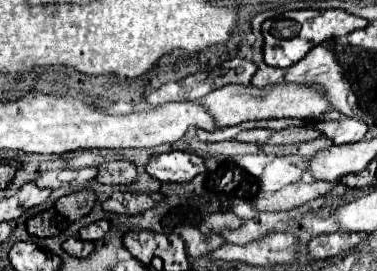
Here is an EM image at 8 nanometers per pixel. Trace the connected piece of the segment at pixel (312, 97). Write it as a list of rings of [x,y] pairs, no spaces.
[[[225,85],[203,99],[199,99],[199,105],[207,109],[207,113],[215,119],[215,127],[231,127],[239,125],[243,121],[255,121],[255,119],[305,119],[313,121],[325,111],[331,111],[331,105],[327,105],[327,99],[309,85],[275,85],[267,89],[259,87],[245,87],[245,85]]]

